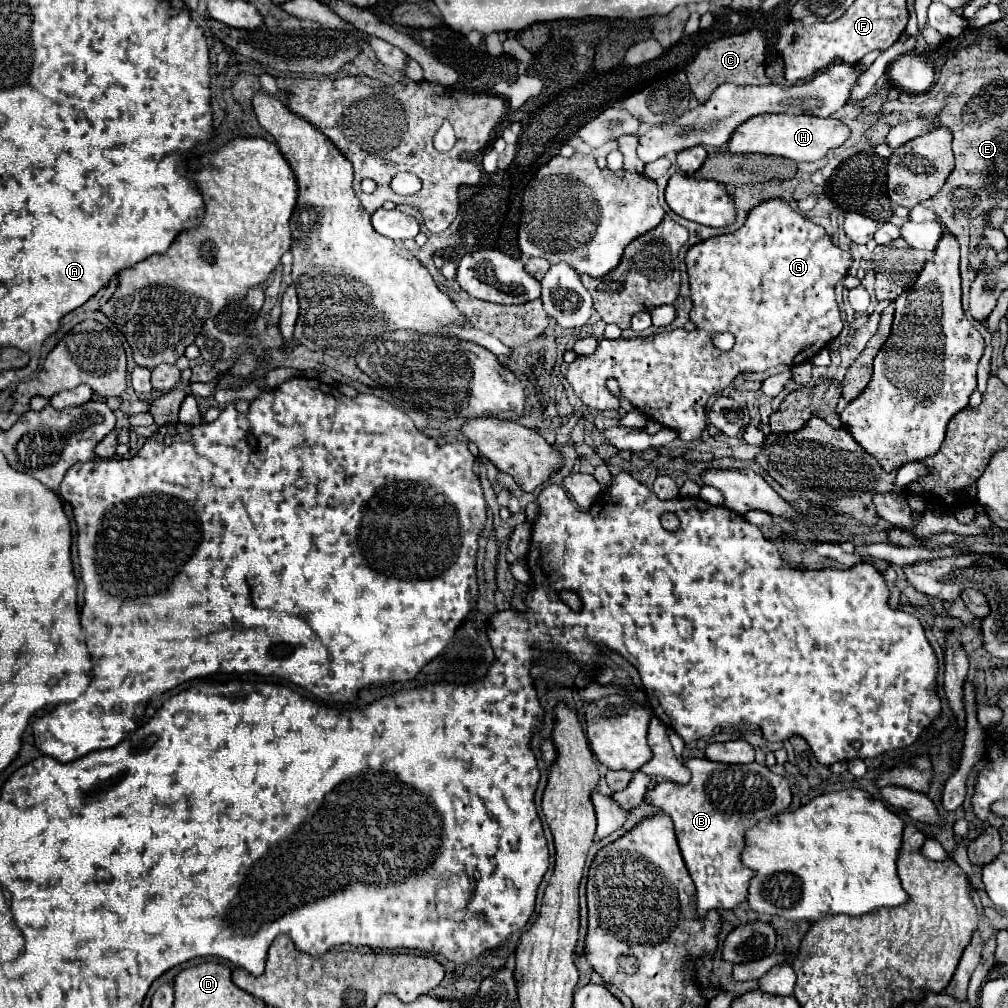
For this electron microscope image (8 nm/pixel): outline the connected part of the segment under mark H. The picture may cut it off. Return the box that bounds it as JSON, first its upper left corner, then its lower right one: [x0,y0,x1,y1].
[729,114,851,162]

